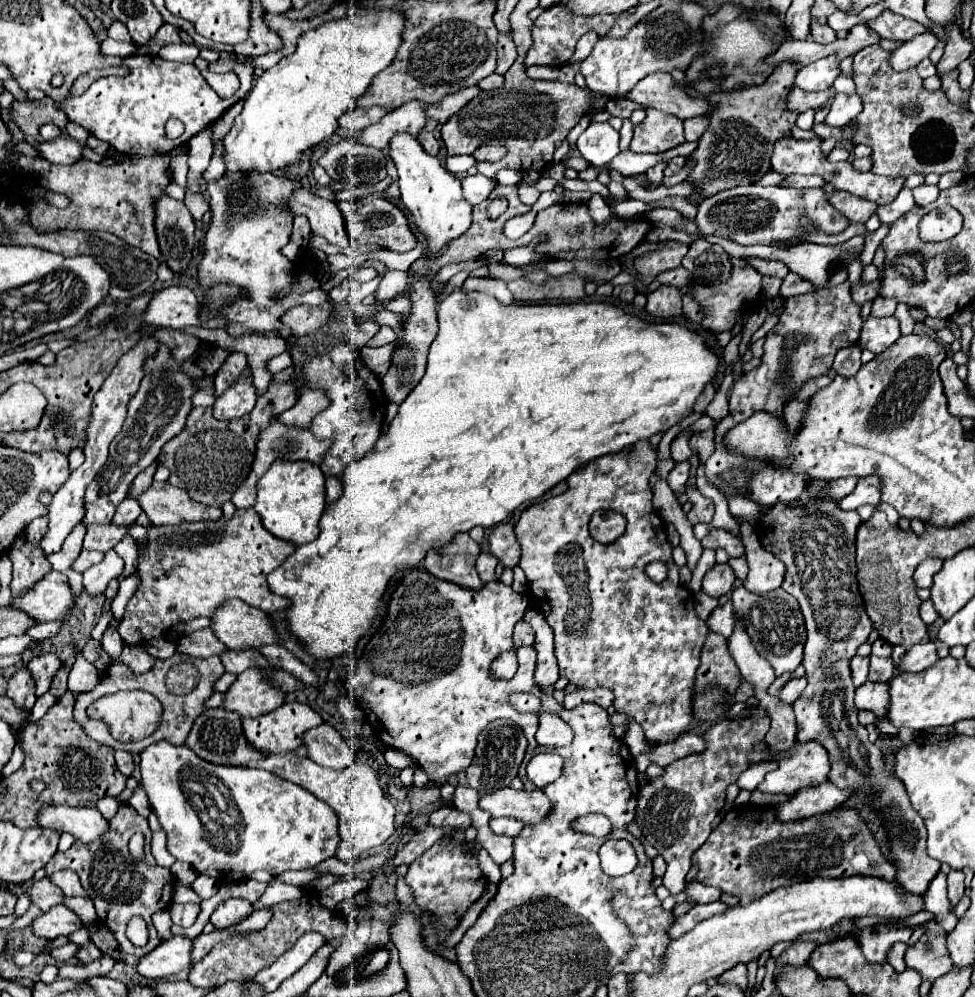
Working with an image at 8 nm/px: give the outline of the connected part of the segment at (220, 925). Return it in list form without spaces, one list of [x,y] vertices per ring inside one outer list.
[[[229,899],[221,903],[211,915],[211,923],[215,929],[229,929],[241,921],[245,921],[253,913],[253,905],[247,899]]]

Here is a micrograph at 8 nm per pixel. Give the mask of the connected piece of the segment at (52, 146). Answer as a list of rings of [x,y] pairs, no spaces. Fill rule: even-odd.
[[[57,137],[55,141],[45,141],[37,145],[37,149],[53,165],[77,163],[83,157],[83,145],[71,137]]]

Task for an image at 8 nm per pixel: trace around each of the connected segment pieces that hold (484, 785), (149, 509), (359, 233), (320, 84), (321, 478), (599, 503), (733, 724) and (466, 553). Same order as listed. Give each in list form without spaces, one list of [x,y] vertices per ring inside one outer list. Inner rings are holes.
[[[497,719],[493,723],[489,723],[487,729],[479,735],[475,759],[473,759],[471,767],[467,769],[469,787],[477,789],[479,793],[491,793],[495,789],[507,787],[511,783],[511,779],[517,775],[517,769],[525,755],[525,747],[527,747],[527,739],[525,739],[521,727],[517,727],[513,721]]]
[[[157,481],[139,497],[139,505],[153,525],[217,521],[221,517],[221,509],[195,503],[185,491]]]
[[[367,195],[367,197],[355,199],[351,203],[339,203],[339,209],[345,217],[345,225],[347,225],[347,231],[349,231],[349,237],[353,243],[363,243],[363,245],[375,243],[375,245],[383,245],[391,251],[409,251],[419,243],[417,235],[409,227],[405,213],[385,197]]]
[[[359,7],[353,17],[325,21],[305,31],[295,53],[267,69],[245,99],[243,111],[223,139],[227,171],[277,171],[299,161],[305,149],[329,139],[341,115],[355,105],[373,77],[393,63],[401,47],[401,29],[405,29],[401,9]]]
[[[277,459],[267,473],[259,479],[257,483],[257,503],[255,503],[255,511],[261,515],[263,525],[269,533],[273,533],[279,539],[291,541],[295,545],[305,545],[309,541],[313,541],[319,535],[319,519],[325,511],[325,475],[319,469],[319,465],[311,463],[311,461],[289,461],[289,459]]]
[[[639,441],[633,447],[623,449],[621,453],[603,455],[603,457],[591,461],[585,469],[575,471],[567,479],[567,485],[569,487],[567,487],[567,491],[563,495],[551,497],[547,501],[535,503],[529,509],[525,509],[521,513],[517,525],[515,525],[515,537],[517,537],[519,545],[521,545],[521,561],[519,561],[519,567],[527,575],[527,595],[529,595],[533,607],[539,607],[539,611],[545,615],[549,627],[553,627],[553,633],[555,633],[555,657],[557,657],[557,663],[559,663],[559,675],[563,679],[567,679],[569,685],[573,685],[577,689],[595,689],[595,687],[607,687],[607,689],[611,689],[615,693],[615,709],[617,709],[617,713],[625,713],[627,717],[633,717],[643,727],[645,739],[649,743],[653,743],[653,745],[665,745],[665,743],[677,741],[683,733],[687,733],[689,731],[689,725],[693,721],[693,683],[695,683],[695,671],[697,671],[699,657],[701,657],[701,647],[705,643],[705,635],[709,635],[709,629],[707,629],[705,621],[699,619],[699,615],[695,611],[695,595],[687,587],[683,587],[679,583],[679,567],[671,559],[671,543],[667,541],[663,519],[653,511],[653,505],[651,505],[653,493],[651,493],[649,479],[655,473],[655,469],[657,469],[657,451],[649,445],[649,441]],[[599,509],[617,511],[617,513],[621,513],[627,519],[625,533],[617,541],[613,541],[609,545],[603,545],[603,543],[595,541],[589,535],[589,531],[587,531],[587,525],[589,525],[591,515],[595,511],[599,511]],[[651,561],[663,561],[667,565],[667,579],[665,581],[653,583],[647,577],[645,567]]]
[[[747,707],[737,717],[723,719],[707,729],[703,735],[707,749],[703,753],[673,761],[663,769],[663,775],[651,779],[639,789],[635,823],[641,829],[643,841],[653,845],[667,861],[663,885],[671,891],[671,895],[683,891],[693,851],[707,841],[713,821],[723,809],[727,787],[737,783],[737,777],[749,769],[749,753],[755,751],[755,743],[765,739],[767,731],[767,713],[759,707]]]
[[[461,533],[453,537],[453,543],[445,543],[441,551],[429,551],[423,561],[423,567],[439,579],[469,589],[479,589],[483,585],[475,571],[479,551],[479,545],[467,533]]]

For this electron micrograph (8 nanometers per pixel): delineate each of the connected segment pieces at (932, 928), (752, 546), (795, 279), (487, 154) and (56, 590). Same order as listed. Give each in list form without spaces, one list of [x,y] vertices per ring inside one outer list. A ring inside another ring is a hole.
[[[927,921],[921,925],[925,933],[915,945],[909,945],[905,951],[905,963],[909,969],[915,969],[923,981],[935,981],[939,975],[945,975],[953,961],[949,959],[949,951],[945,947],[947,933],[941,931],[941,925],[935,921]],[[925,943],[931,943],[931,951],[925,949]]]
[[[739,519],[741,523],[741,541],[745,545],[745,555],[749,557],[749,575],[745,579],[745,587],[751,593],[767,593],[767,591],[775,591],[781,587],[783,583],[783,575],[785,575],[785,565],[775,559],[769,551],[761,549],[761,543],[757,539],[757,531],[745,521]]]
[[[789,271],[787,277],[781,283],[781,297],[783,299],[789,299],[789,297],[795,297],[795,295],[801,295],[801,293],[809,293],[809,291],[813,291],[813,283],[799,277],[793,271]]]
[[[481,145],[473,153],[473,157],[477,161],[497,161],[497,159],[503,159],[505,155],[507,155],[507,151],[501,145]]]
[[[51,571],[45,579],[41,579],[33,589],[13,599],[15,609],[23,609],[39,623],[57,621],[63,615],[71,613],[77,605],[77,597],[71,591],[67,575],[59,571]]]

